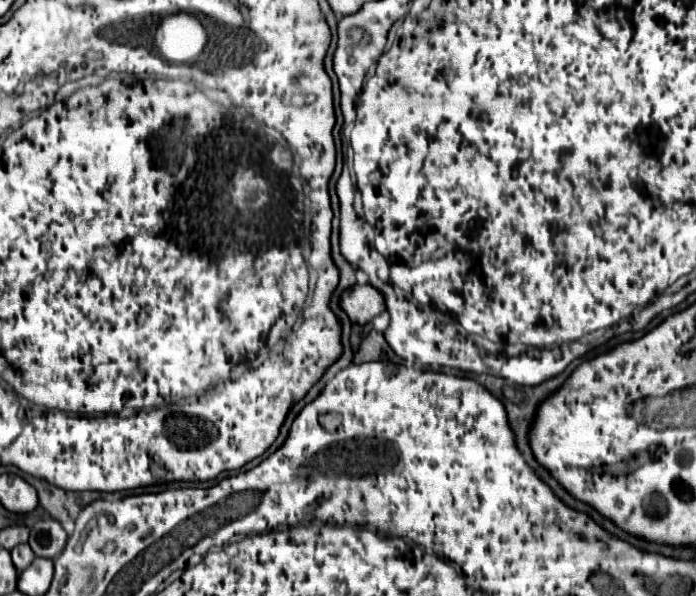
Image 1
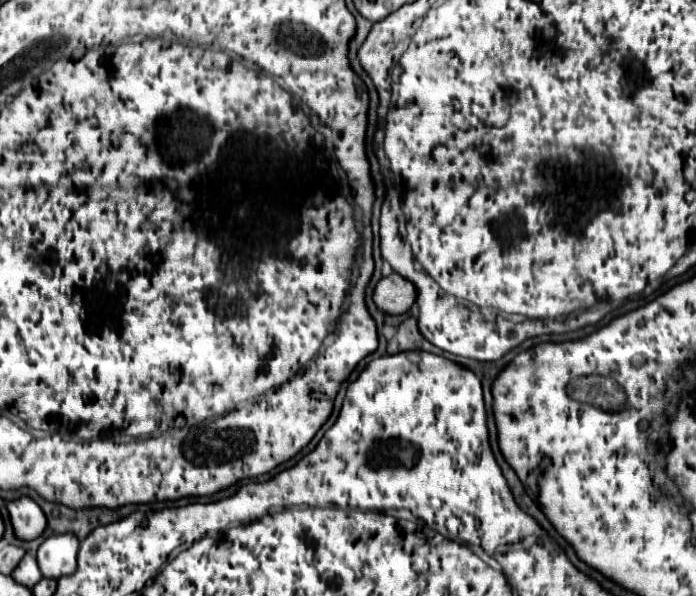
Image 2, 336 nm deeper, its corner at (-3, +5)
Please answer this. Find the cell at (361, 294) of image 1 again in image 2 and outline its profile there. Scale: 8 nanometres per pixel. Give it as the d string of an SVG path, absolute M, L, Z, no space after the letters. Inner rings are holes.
M390 273L378 281L372 299L380 311L388 315L402 315L414 305L416 289L410 281L402 279L396 273Z

